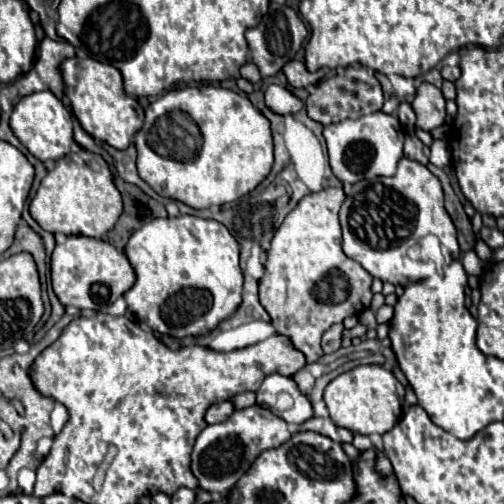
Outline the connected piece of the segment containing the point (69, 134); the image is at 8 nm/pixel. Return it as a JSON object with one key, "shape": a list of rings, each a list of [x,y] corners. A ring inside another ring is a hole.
{"shape":[[[39,91],[23,97],[9,121],[15,137],[29,149],[31,155],[35,155],[39,161],[47,159],[59,159],[69,153],[69,147],[73,143],[73,127],[71,127],[71,115],[63,107],[63,103],[51,93],[51,91]]]}

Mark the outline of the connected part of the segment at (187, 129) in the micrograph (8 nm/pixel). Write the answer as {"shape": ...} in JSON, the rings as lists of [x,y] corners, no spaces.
{"shape":[[[201,85],[201,87],[187,87],[187,89],[177,89],[177,91],[169,91],[165,95],[161,95],[157,101],[153,101],[147,109],[145,109],[145,121],[143,127],[135,133],[133,143],[137,147],[137,171],[139,177],[161,197],[171,197],[177,199],[193,209],[207,209],[211,205],[223,205],[223,203],[231,203],[235,199],[239,199],[241,195],[247,195],[249,191],[253,191],[269,173],[269,167],[273,165],[273,137],[269,135],[269,121],[251,105],[251,101],[247,99],[247,95],[239,95],[231,89],[223,89],[223,87],[213,87],[213,85]]]}

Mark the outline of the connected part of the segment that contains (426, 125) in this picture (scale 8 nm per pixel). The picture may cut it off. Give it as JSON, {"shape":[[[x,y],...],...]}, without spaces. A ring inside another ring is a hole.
{"shape":[[[421,83],[411,101],[411,107],[417,115],[417,127],[423,131],[431,131],[445,121],[445,97],[431,83]]]}

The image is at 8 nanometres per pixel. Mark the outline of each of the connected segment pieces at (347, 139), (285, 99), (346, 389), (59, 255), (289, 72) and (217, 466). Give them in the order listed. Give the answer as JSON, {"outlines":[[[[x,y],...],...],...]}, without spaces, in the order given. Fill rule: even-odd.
{"outlines":[[[[383,111],[327,125],[323,129],[323,137],[333,175],[343,183],[357,183],[361,179],[373,179],[379,175],[389,177],[397,171],[397,163],[403,157],[403,127],[395,115],[385,115]]],[[[269,85],[265,89],[265,103],[277,115],[295,115],[303,107],[301,99],[297,99],[293,93],[279,85]]],[[[361,365],[347,373],[341,373],[325,387],[323,393],[323,401],[333,423],[361,435],[383,435],[391,431],[403,413],[403,397],[405,387],[395,379],[391,369],[383,365]]],[[[67,237],[67,241],[57,245],[53,255],[51,255],[51,285],[53,285],[53,291],[55,291],[57,299],[65,307],[71,305],[71,307],[77,307],[77,309],[103,311],[105,305],[115,303],[117,297],[121,297],[125,291],[129,291],[133,287],[133,283],[135,283],[135,271],[129,265],[125,253],[117,251],[107,241],[93,239],[93,237]]],[[[291,61],[291,63],[287,63],[287,65],[283,67],[283,73],[285,73],[287,81],[289,81],[293,87],[309,87],[309,85],[313,85],[313,83],[317,83],[317,81],[323,79],[323,73],[321,73],[321,71],[309,73],[307,67],[305,67],[305,63],[301,63],[301,61]]],[[[247,407],[231,413],[227,421],[217,425],[207,425],[193,447],[191,453],[191,471],[199,481],[199,487],[209,493],[225,495],[225,491],[231,491],[235,483],[251,469],[253,461],[267,449],[281,447],[291,437],[289,427],[283,419],[277,419],[269,409],[265,407]]]]}

